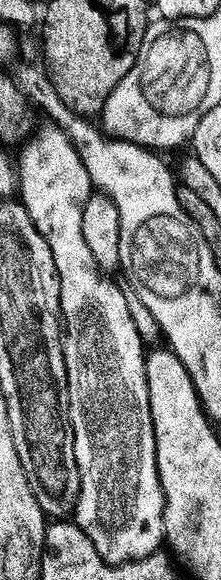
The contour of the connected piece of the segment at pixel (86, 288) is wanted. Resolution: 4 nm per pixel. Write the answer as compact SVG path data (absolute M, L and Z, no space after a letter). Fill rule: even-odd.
M39 125L21 147L22 155L16 158L16 182L20 194L22 190L22 205L32 216L44 240L48 240L48 248L52 248L52 260L56 260L56 272L60 280L60 321L64 372L68 384L68 416L72 424L76 468L80 476L78 499L72 518L84 536L92 540L103 560L113 563L134 562L155 553L164 542L162 485L158 483L156 436L152 428L152 408L148 404L147 351L140 332L136 332L136 324L132 324L126 290L109 282L111 279L98 269L81 232L82 210L92 195L88 172L68 135L58 126L45 125Z

